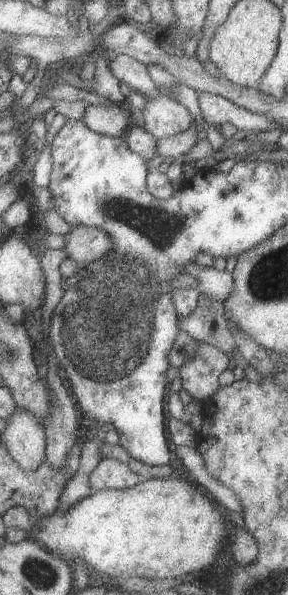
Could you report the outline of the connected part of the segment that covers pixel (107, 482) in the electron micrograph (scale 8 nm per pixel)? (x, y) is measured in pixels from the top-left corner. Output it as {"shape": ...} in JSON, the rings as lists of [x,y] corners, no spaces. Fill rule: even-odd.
{"shape":[[[100,459],[96,469],[91,471],[88,478],[93,492],[105,489],[129,489],[145,480],[133,473],[127,464],[120,463],[115,459]]]}

